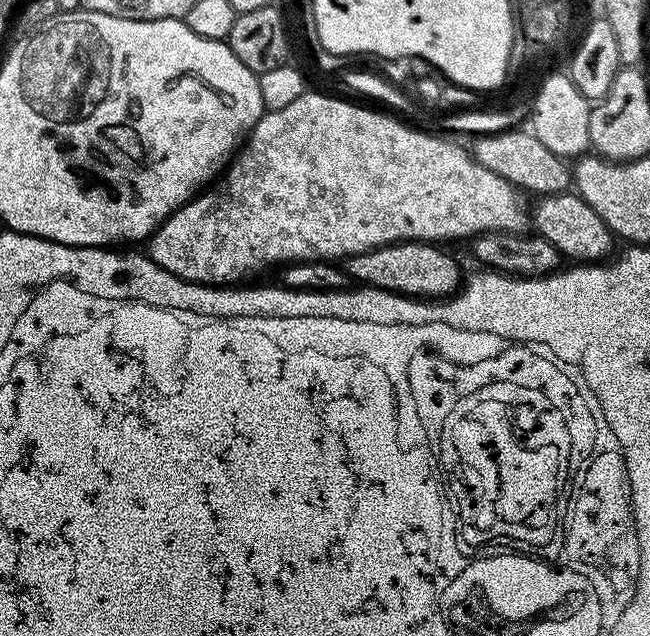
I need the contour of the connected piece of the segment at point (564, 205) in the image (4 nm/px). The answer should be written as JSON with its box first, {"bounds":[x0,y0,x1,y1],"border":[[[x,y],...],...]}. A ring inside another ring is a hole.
{"bounds":[530,190,614,262],"border":[[[567,190],[556,195],[541,195],[530,212],[530,220],[535,231],[549,240],[560,252],[561,257],[572,262],[604,262],[613,255],[614,233],[602,218],[575,191]]]}

